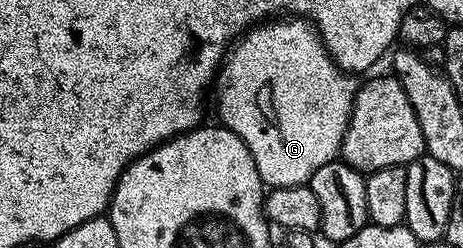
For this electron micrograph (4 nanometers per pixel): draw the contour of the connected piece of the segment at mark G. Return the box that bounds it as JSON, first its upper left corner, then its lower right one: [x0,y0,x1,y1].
[213,18,356,189]

